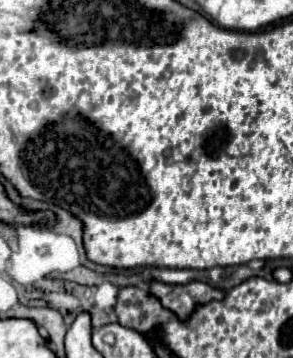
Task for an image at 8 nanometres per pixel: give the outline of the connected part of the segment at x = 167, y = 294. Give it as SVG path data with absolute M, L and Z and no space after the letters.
M150 281L150 295L154 295L162 307L170 309L178 319L188 321L198 305L224 299L226 291L204 281L190 281L186 285L168 285L160 281Z

